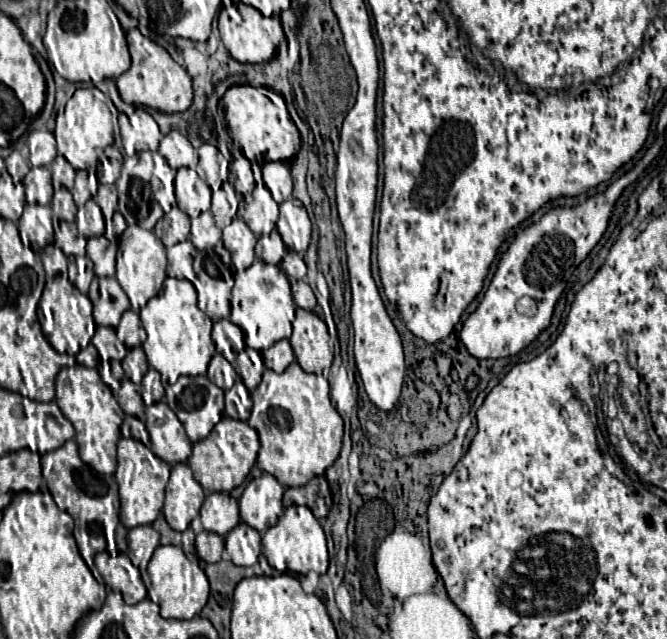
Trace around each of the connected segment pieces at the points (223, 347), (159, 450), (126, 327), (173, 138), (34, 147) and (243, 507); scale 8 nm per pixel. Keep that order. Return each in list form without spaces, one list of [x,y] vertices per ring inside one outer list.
[[[222,319],[213,323],[211,336],[217,353],[222,354],[233,365],[237,354],[245,349],[242,330],[229,319]]]
[[[158,401],[158,403],[154,403],[152,407],[146,409],[146,429],[148,429],[148,433],[150,433],[152,451],[154,451],[162,461],[166,461],[168,465],[184,463],[184,461],[188,461],[188,457],[192,455],[192,441],[188,441],[182,423],[178,421],[178,417],[172,413],[172,409],[170,409],[164,401]]]
[[[128,311],[124,313],[120,325],[116,327],[116,333],[118,333],[118,339],[126,345],[126,347],[140,347],[146,333],[142,329],[142,323],[140,323],[140,317],[134,313],[134,311]]]
[[[170,131],[163,135],[157,152],[168,161],[172,169],[180,169],[180,167],[194,169],[198,165],[196,149],[190,145],[190,141],[180,131]]]
[[[32,131],[28,135],[28,149],[30,149],[30,163],[34,167],[50,165],[56,157],[56,141],[50,131]]]
[[[268,473],[258,479],[252,479],[238,501],[240,519],[258,533],[264,533],[266,529],[274,527],[280,515],[284,513],[282,493],[284,487],[276,481],[276,477]]]

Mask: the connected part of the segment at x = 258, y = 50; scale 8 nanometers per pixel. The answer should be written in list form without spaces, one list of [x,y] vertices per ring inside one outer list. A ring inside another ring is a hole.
[[[238,3],[230,11],[222,9],[218,27],[228,53],[240,63],[264,63],[278,51],[268,33],[268,19],[250,5]]]

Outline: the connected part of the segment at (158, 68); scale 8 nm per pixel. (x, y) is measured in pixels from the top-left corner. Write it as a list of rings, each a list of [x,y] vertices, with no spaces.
[[[138,29],[126,33],[128,49],[132,55],[132,65],[126,73],[116,79],[118,93],[124,103],[144,108],[158,109],[162,113],[180,113],[192,105],[192,83],[188,73],[168,55],[166,49],[144,37]]]

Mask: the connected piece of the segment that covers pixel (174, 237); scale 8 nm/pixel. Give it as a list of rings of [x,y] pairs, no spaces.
[[[172,207],[170,213],[166,213],[158,223],[154,233],[158,235],[158,239],[166,245],[172,247],[180,241],[186,241],[190,235],[190,217],[180,211],[178,207]]]

